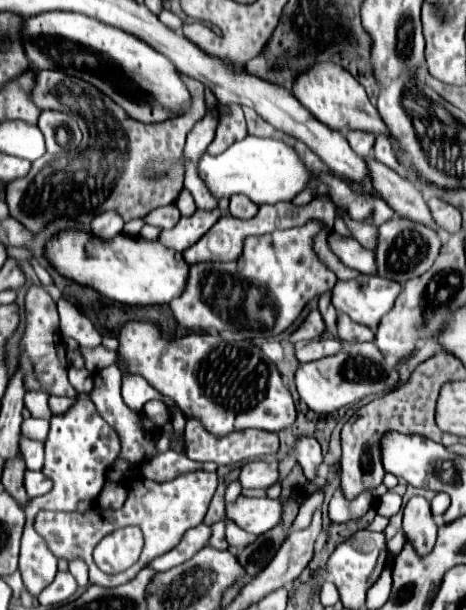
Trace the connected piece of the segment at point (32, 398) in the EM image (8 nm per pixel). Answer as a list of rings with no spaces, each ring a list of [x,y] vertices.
[[[27,392],[25,406],[31,410],[31,416],[41,416],[41,412],[47,406],[47,394],[43,394],[43,392]]]

